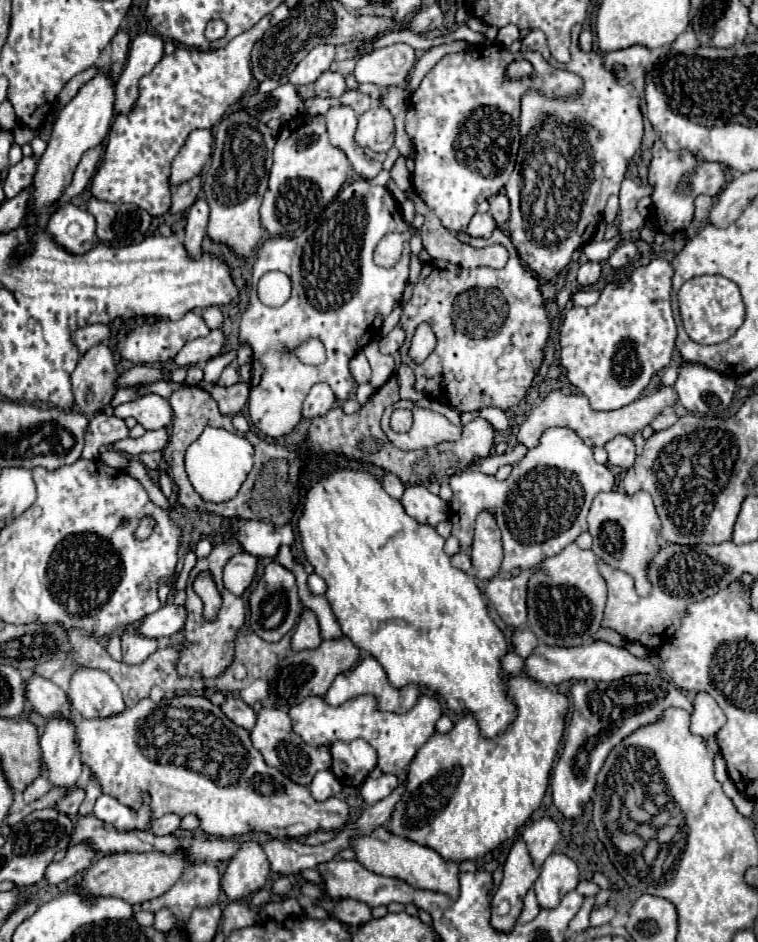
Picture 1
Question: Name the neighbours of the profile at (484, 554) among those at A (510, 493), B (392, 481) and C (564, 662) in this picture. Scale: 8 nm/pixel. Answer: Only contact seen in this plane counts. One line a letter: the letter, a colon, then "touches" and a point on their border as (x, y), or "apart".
A: touches (501, 545)
B: apart
C: apart

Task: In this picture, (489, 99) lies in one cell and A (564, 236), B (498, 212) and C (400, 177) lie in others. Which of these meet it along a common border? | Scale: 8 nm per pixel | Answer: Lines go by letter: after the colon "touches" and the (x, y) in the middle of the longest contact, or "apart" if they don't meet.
A: touches (545, 95)
B: touches (496, 193)
C: touches (411, 183)

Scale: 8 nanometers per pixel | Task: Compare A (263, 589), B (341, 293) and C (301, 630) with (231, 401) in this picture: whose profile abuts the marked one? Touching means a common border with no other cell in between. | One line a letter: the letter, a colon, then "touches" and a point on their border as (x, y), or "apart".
A: apart
B: touches (248, 397)
C: apart

